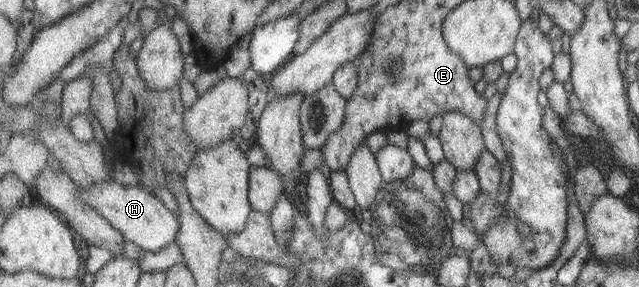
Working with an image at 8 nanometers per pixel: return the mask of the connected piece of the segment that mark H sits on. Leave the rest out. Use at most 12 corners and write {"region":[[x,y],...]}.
{"region":[[112,179],[79,198],[145,251],[177,239],[163,201]]}

